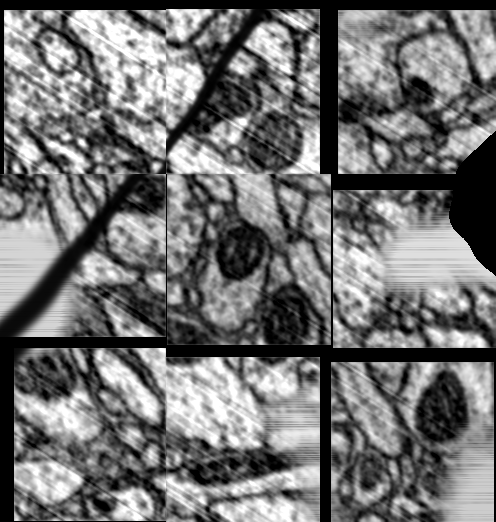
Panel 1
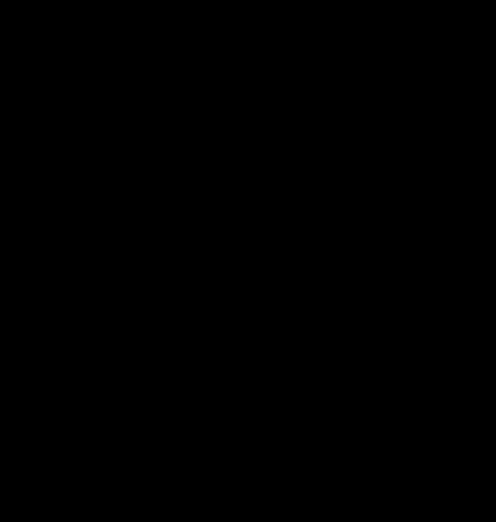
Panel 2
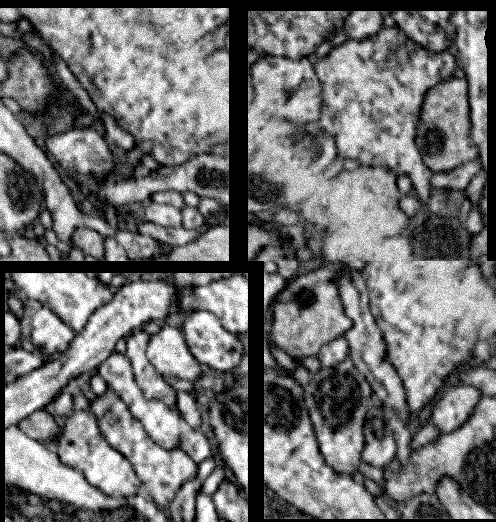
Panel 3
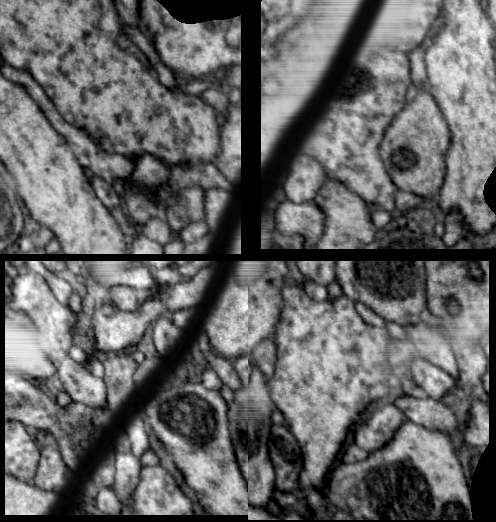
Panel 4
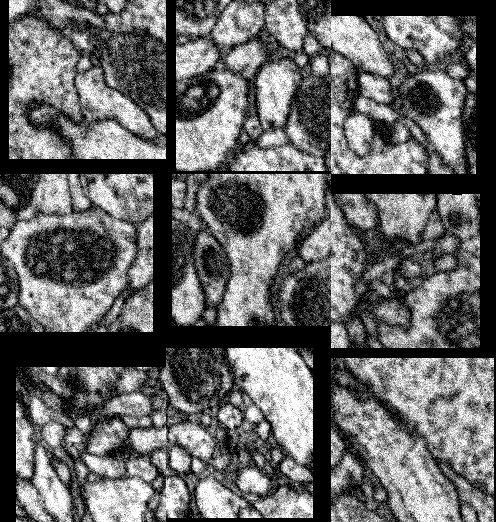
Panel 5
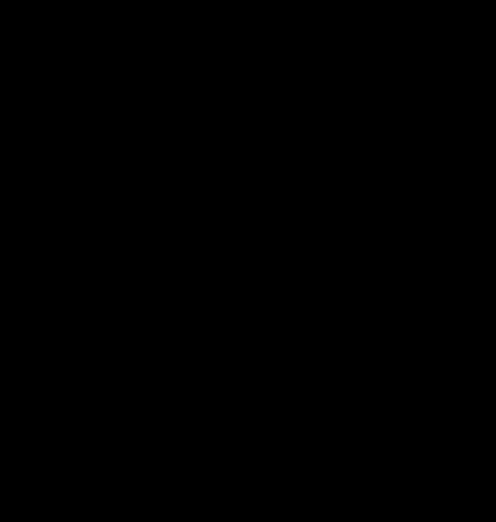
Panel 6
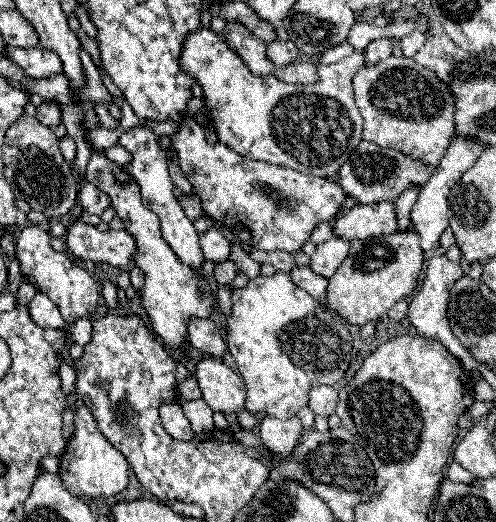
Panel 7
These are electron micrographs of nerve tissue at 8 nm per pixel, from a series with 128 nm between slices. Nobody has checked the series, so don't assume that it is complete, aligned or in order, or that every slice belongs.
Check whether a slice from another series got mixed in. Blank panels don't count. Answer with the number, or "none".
none

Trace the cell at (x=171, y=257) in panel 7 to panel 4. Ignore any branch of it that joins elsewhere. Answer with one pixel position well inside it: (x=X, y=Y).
(x=50, y=181)

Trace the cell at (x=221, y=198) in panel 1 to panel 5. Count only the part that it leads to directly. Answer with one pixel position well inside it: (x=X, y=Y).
(x=165, y=461)

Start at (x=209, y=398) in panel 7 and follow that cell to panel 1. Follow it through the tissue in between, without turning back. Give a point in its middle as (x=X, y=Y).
(x=87, y=267)

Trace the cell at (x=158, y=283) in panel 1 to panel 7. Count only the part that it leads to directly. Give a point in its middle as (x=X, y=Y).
(x=148, y=168)

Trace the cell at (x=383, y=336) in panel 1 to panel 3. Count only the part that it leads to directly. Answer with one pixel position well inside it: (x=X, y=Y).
(x=491, y=384)

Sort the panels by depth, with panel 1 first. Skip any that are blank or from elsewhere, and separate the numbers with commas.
1, 3, 4, 5, 7

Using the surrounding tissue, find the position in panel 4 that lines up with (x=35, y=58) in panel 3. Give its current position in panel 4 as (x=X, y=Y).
(x=7, y=82)

